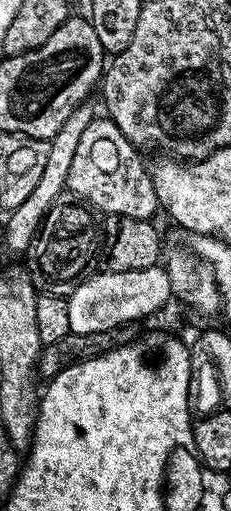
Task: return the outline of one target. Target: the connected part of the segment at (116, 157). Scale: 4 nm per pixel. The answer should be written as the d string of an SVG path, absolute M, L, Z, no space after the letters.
M95 118L80 135L65 187L74 191L79 201L93 206L99 213L111 212L117 218L153 221L154 211L157 213L160 208L154 177L138 156L141 156L139 149L120 134L109 118Z

